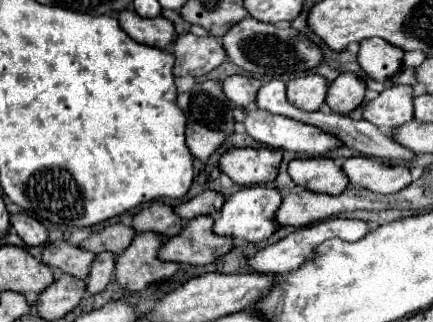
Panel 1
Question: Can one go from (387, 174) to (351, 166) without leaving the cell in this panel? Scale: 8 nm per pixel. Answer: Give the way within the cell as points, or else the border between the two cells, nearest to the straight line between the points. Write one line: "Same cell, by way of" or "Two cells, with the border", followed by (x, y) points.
Same cell, by way of (369, 169)

